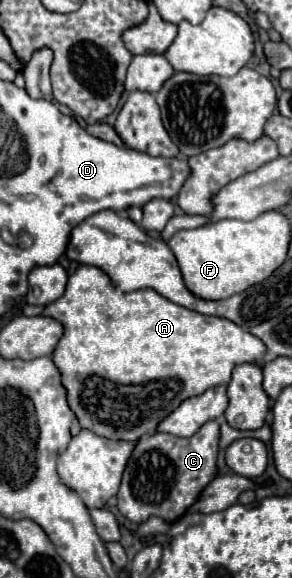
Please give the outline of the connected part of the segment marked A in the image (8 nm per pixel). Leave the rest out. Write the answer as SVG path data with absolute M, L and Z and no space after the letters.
M80 265L68 279L68 285L66 285L66 291L64 295L50 303L46 309L44 309L44 315L48 317L54 317L58 319L62 325L64 325L64 335L58 343L58 347L54 349L52 353L52 359L56 363L56 367L60 369L62 373L62 383L68 391L68 403L70 403L70 409L76 413L78 421L82 427L86 429L92 429L94 433L100 433L102 437L108 437L108 439L126 439L126 441L136 441L140 439L142 435L150 433L156 429L156 425L168 417L168 413L172 413L184 399L188 397L194 397L194 395L202 395L204 391L216 387L216 385L226 385L230 381L230 373L236 365L242 365L242 363L256 363L260 361L264 355L266 355L266 345L254 337L250 331L244 331L242 327L238 327L236 323L232 323L230 319L224 319L224 317L210 317L210 315L202 315L202 313L196 313L196 311L190 311L182 305L176 305L172 301L168 301L166 297L162 297L160 293L156 293L154 289L138 289L138 291L132 291L132 293L124 293L120 289L116 289L116 285L110 281L110 277L98 269L98 267L92 267L92 265Z

